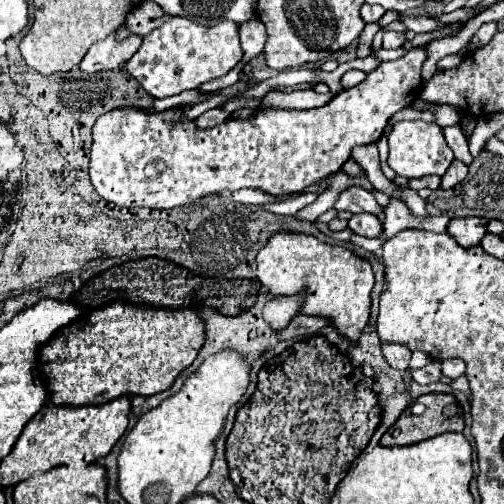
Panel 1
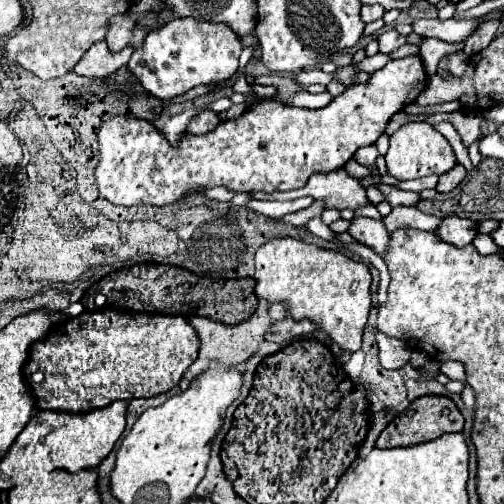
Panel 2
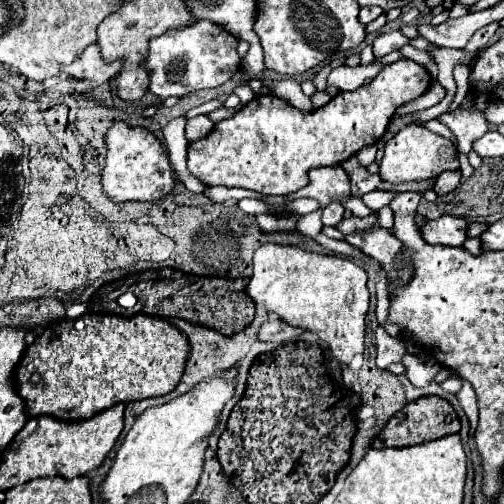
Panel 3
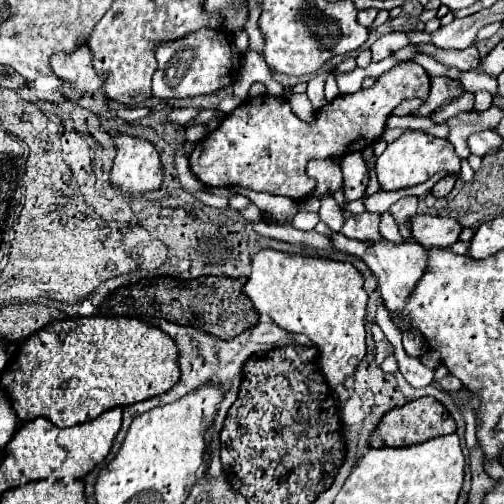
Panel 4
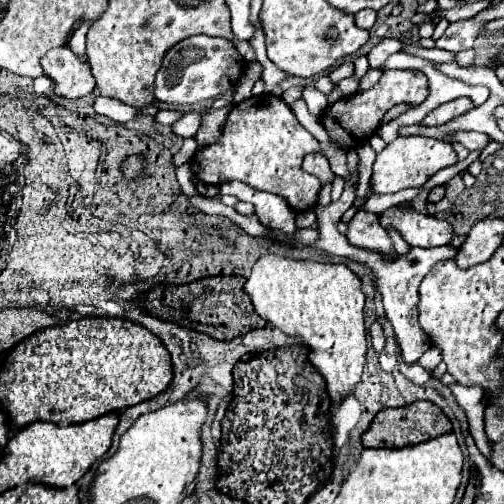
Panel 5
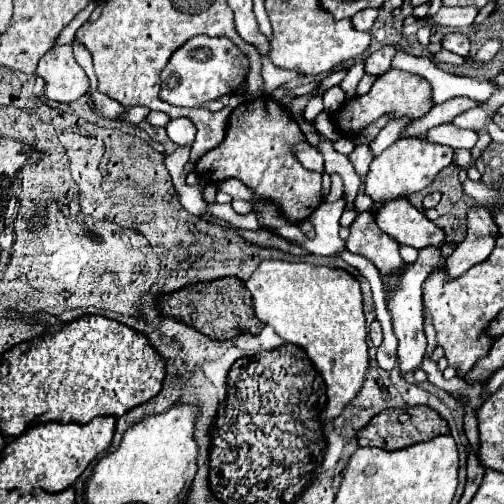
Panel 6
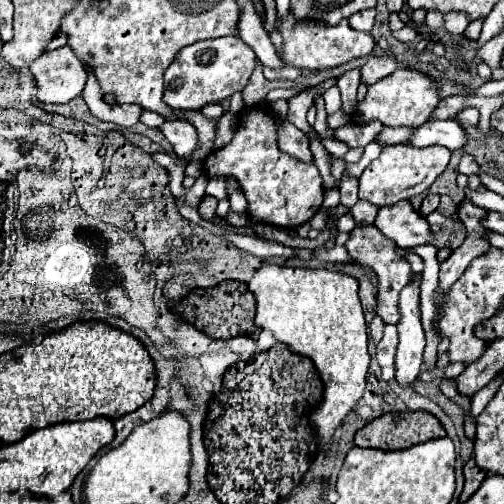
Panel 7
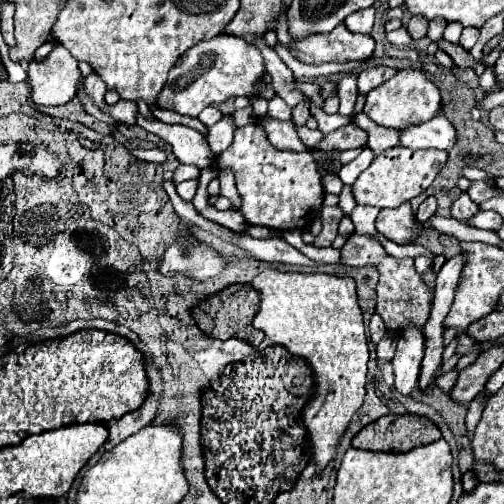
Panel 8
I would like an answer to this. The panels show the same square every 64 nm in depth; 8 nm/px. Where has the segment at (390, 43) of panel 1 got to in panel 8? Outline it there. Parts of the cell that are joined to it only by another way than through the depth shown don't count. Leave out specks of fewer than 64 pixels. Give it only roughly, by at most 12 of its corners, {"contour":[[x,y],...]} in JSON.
{"contour":[[372,66],[358,74],[358,90],[368,94],[396,74],[390,66]]}

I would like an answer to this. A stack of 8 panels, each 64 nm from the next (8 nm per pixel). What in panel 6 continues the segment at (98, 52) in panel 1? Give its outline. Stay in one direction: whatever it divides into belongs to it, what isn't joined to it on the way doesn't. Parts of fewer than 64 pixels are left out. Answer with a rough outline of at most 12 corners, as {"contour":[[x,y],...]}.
{"contour":[[54,46],[38,62],[46,98],[72,102],[90,80],[72,46]]}

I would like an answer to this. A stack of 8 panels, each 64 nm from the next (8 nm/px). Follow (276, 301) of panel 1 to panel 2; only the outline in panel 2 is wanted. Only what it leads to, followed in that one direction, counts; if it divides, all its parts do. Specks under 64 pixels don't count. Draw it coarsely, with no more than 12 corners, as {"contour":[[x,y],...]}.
{"contour":[[282,302],[268,308],[268,316],[274,322],[288,316],[288,308]]}

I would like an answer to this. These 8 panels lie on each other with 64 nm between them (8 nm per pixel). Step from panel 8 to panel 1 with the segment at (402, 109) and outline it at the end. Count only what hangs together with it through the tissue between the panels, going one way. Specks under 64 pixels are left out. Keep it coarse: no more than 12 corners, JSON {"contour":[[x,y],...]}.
{"contour":[[426,46],[310,110],[198,128],[116,108],[90,180],[116,206],[302,192],[422,92]]}

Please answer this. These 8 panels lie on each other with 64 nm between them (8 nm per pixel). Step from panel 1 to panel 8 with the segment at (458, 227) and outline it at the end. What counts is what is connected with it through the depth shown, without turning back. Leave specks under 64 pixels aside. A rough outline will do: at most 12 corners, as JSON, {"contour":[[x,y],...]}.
{"contour":[[410,204],[380,210],[376,230],[396,244],[412,244],[424,226]]}

